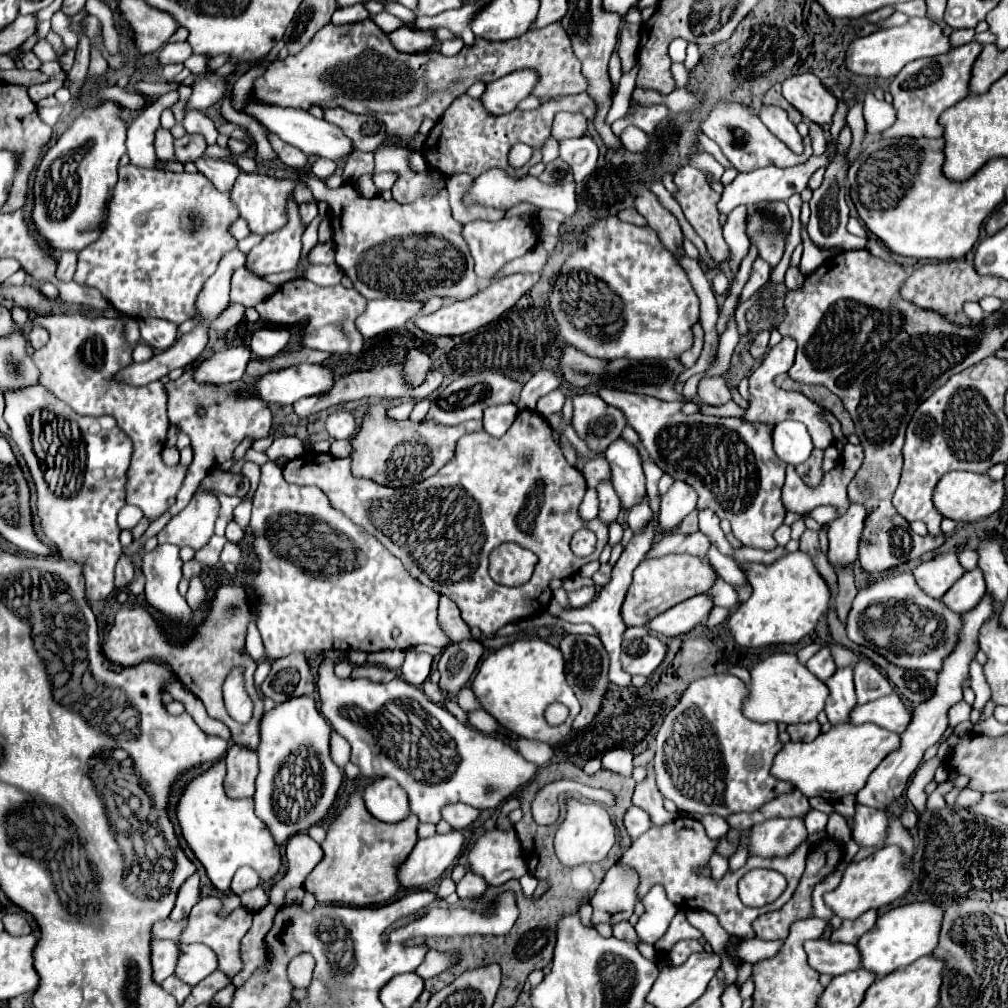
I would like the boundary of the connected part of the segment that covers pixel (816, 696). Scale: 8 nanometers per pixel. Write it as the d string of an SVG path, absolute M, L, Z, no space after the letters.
M777 653L759 661L751 669L749 699L743 705L743 713L753 721L775 721L775 723L809 723L815 721L823 711L829 689L811 671L797 661L793 653Z

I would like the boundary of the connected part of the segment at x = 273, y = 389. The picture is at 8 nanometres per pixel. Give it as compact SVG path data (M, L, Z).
M295 365L285 371L273 371L259 379L251 391L265 403L293 405L297 399L327 395L335 385L335 375L323 365Z

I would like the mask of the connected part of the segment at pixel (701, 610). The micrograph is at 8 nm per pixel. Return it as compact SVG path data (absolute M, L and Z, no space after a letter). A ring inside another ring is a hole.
M697 595L689 601L683 601L675 607L671 607L669 611L661 613L647 627L665 637L683 635L683 633L689 633L691 629L695 629L697 625L703 625L707 621L709 613L713 611L713 607L715 607L715 603L709 595Z

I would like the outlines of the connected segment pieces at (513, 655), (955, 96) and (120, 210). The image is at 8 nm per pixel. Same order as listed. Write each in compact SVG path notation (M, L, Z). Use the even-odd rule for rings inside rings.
M543 639L515 641L491 653L481 663L471 689L483 711L493 715L505 729L517 733L523 739L541 741L551 747L563 742L571 733L573 719L579 713L579 703L565 679L563 655L557 647ZM551 703L563 703L569 707L569 719L559 727L549 727L543 719L543 711Z
M971 41L967 45L951 49L945 55L925 57L907 63L899 71L899 75L895 75L889 83L893 107L897 109L897 121L881 137L941 137L943 127L939 125L939 115L971 93L969 91L971 69L977 57L981 55L981 49L983 49L981 43Z
M133 163L119 167L119 181L109 201L107 221L99 241L87 245L79 253L75 283L99 289L113 307L133 319L161 317L175 325L193 315L193 303L207 277L213 275L221 257L233 247L237 239L231 235L231 225L239 219L237 207L229 191L217 191L201 173L171 173L161 169L145 169Z

